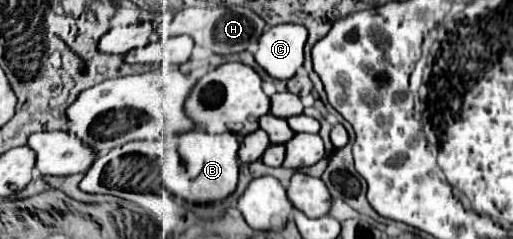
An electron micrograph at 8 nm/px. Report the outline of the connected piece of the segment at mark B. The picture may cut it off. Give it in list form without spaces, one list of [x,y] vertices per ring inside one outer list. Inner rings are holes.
[[[182,132],[166,140],[166,164],[162,172],[162,184],[184,200],[206,204],[222,200],[234,192],[238,182],[238,148],[236,134],[208,134],[208,132]]]

